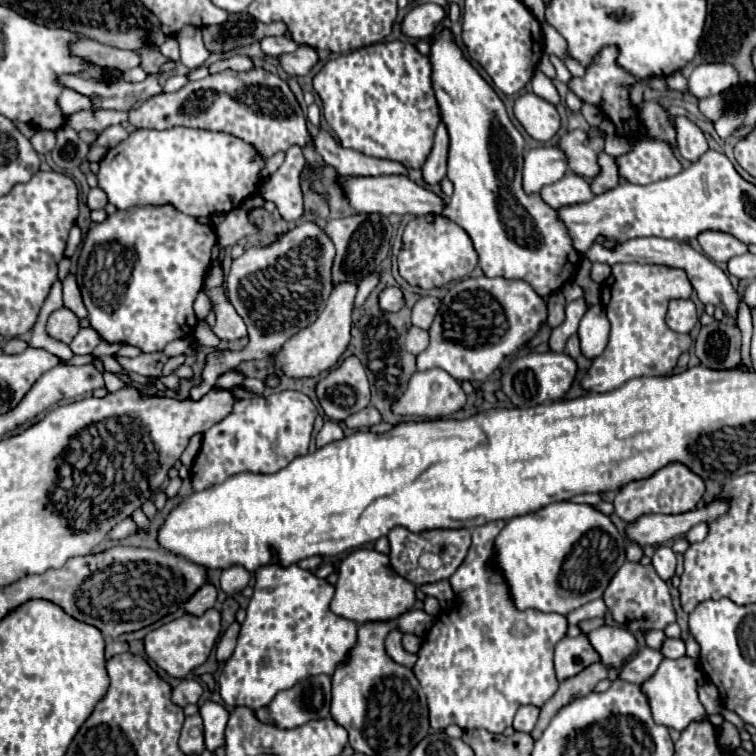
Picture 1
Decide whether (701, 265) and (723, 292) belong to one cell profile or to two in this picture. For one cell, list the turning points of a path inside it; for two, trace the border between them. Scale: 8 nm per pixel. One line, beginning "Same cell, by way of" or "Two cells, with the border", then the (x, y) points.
Same cell, by way of (719, 276)

